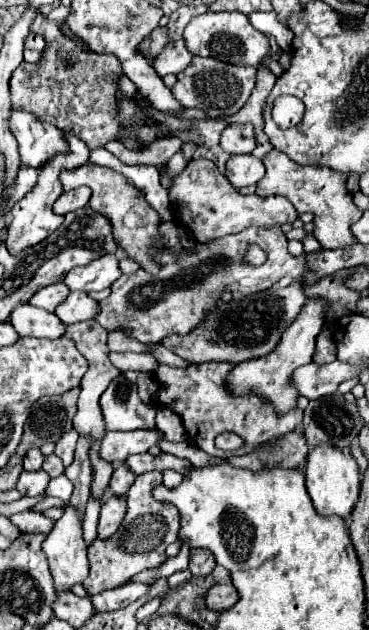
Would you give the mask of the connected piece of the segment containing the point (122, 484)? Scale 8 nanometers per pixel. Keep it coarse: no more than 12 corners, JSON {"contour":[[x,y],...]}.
{"contour":[[119,464],[109,482],[109,494],[125,496],[135,476]]}

